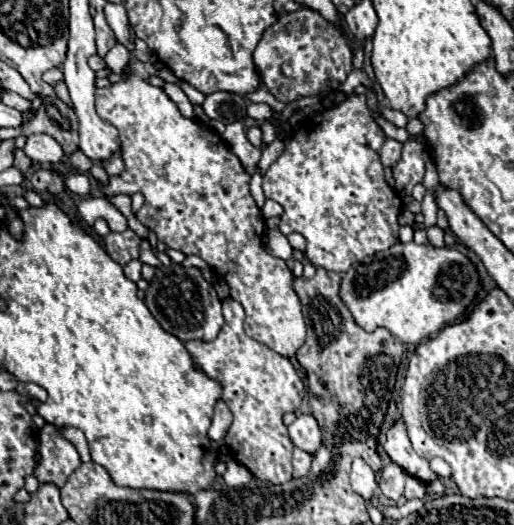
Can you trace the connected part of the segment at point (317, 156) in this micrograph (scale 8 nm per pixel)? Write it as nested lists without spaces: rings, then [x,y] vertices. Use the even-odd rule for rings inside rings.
[[[353,95],[337,107],[323,109],[309,121],[305,119],[293,131],[283,155],[263,175],[265,197],[277,201],[283,207],[279,231],[285,235],[293,231],[301,233],[307,239],[305,257],[313,265],[345,273],[353,263],[361,261],[363,257],[385,251],[399,241],[397,219],[403,203],[399,195],[385,181],[383,165],[379,159],[383,143],[385,143],[385,133],[375,123],[367,107],[365,95]]]

